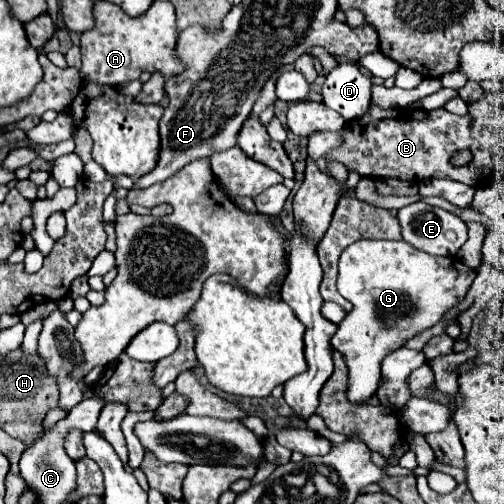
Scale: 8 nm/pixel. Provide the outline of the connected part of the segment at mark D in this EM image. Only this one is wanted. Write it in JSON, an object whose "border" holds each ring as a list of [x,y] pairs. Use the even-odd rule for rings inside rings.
{"border":[[[338,64],[322,86],[324,104],[340,112],[346,120],[364,116],[370,108],[370,78],[364,76],[354,64]]]}

